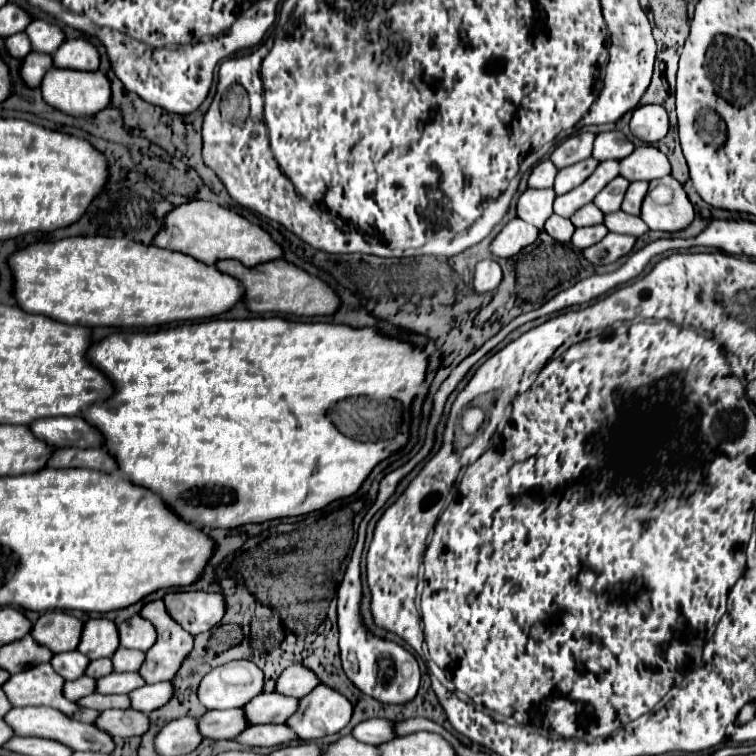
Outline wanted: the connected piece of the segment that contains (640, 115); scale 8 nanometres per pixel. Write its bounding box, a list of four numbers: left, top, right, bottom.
[629,105,669,143]

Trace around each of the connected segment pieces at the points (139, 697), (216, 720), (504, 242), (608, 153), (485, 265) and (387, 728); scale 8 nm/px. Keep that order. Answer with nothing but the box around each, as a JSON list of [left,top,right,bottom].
[[129,681,173,713],[197,709,245,739],[489,219,539,259],[593,131,633,161],[473,259,501,293],[351,719,393,745]]

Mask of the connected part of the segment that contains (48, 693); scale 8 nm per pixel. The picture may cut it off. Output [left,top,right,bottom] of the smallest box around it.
[1,663,99,723]

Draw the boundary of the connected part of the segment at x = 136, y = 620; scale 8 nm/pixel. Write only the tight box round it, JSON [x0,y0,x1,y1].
[117,617,155,651]

